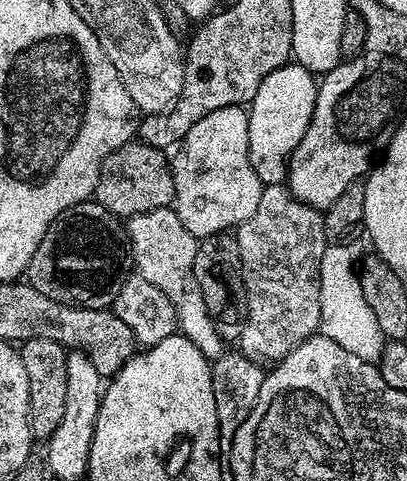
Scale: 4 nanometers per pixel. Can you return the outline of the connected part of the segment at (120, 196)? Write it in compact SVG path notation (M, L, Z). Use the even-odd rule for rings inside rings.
M142 141L125 144L109 157L105 157L101 173L97 177L93 199L105 209L109 209L109 213L120 217L171 207L175 201L175 193L174 177L168 156L160 148L150 147Z

